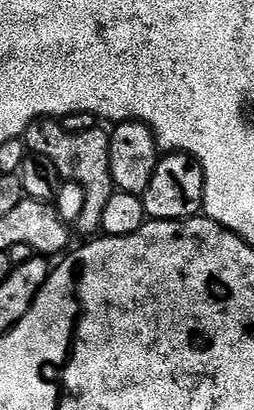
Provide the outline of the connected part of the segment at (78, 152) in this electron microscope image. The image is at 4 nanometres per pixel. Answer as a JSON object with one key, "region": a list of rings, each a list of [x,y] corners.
{"region":[[[41,118],[33,122],[22,137],[24,147],[31,155],[50,158],[61,181],[77,184],[84,191],[86,204],[82,206],[82,215],[74,226],[75,231],[80,231],[84,238],[95,237],[100,232],[102,213],[114,191],[110,174],[110,135],[101,128],[95,126],[81,133],[71,133],[63,128],[59,119]]]}

